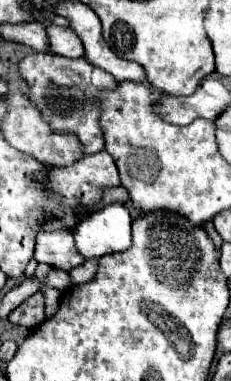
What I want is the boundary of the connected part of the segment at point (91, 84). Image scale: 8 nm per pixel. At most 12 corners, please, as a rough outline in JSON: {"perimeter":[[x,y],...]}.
{"perimeter":[[34,52],[30,104],[82,152],[104,150],[100,96],[116,78],[86,58]]}

